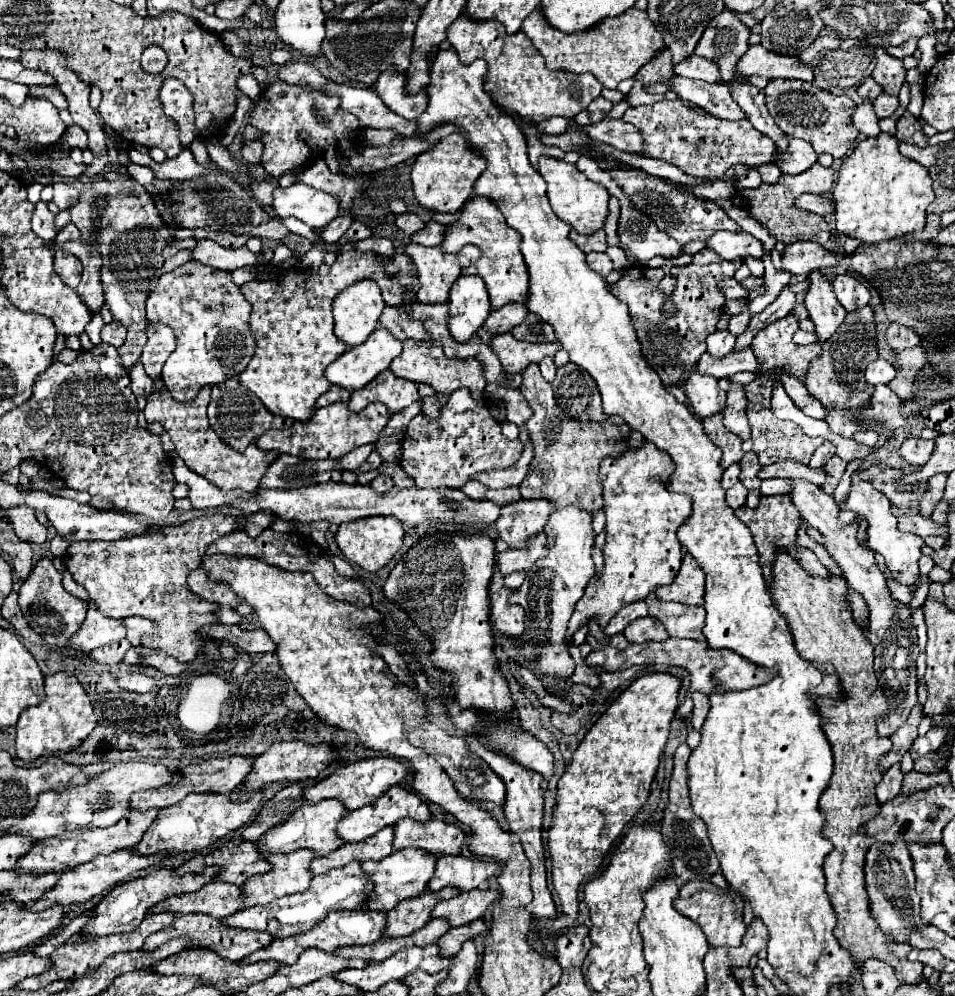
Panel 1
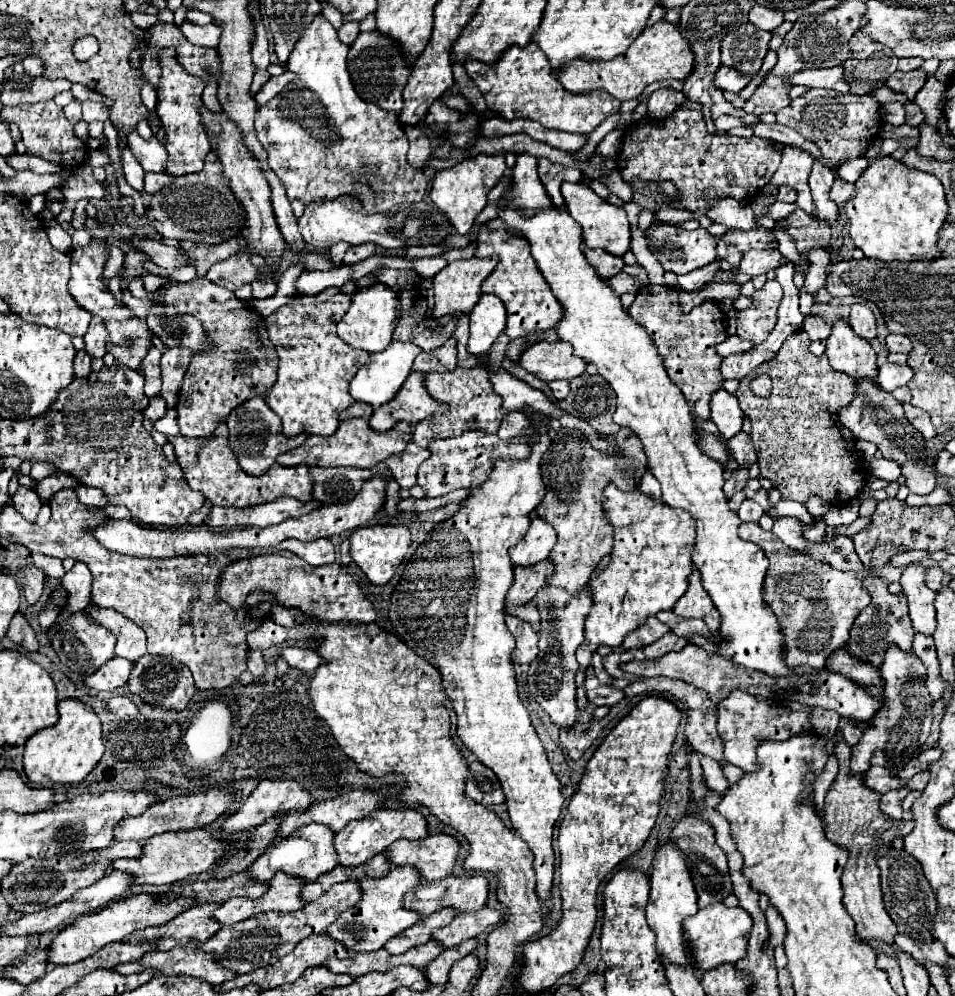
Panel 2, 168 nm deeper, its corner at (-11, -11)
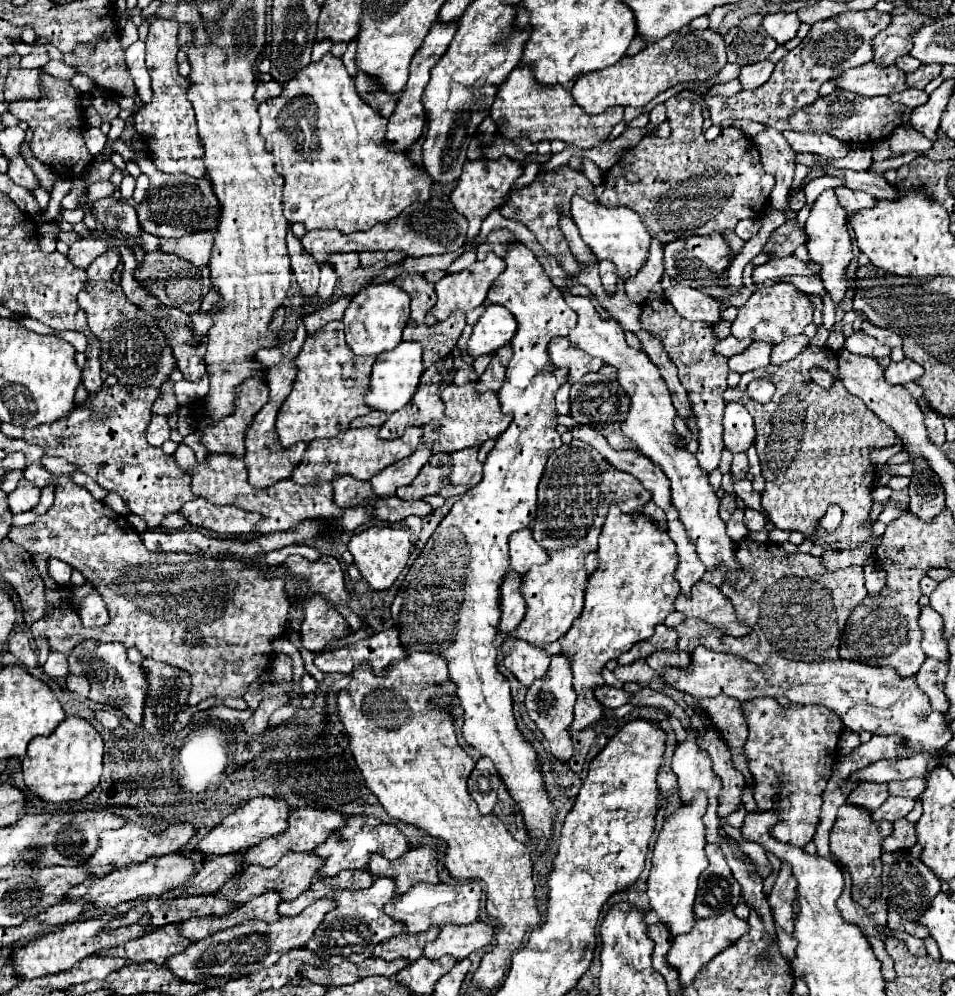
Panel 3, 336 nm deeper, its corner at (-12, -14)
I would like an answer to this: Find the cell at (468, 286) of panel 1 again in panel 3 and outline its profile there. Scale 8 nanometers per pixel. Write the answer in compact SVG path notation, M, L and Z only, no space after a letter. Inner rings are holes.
M490 303L484 315L472 329L472 337L468 341L468 355L474 359L478 355L490 355L502 345L510 343L516 331L516 319L502 305Z

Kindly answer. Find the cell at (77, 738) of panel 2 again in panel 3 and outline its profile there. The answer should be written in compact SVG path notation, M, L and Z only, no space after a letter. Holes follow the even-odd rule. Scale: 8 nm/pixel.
M66 717L52 735L36 737L28 743L28 755L22 759L26 787L48 803L76 801L90 793L102 775L104 741L96 727L82 717Z

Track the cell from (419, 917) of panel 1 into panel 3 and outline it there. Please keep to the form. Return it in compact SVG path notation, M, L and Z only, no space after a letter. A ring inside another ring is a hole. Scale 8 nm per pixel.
M430 927L428 931L422 931L420 935L414 933L402 933L396 937L390 937L382 943L378 943L378 947L374 947L374 955L372 957L382 957L386 961L394 961L398 957L416 961L418 957L422 957L422 949L426 941L434 941L440 935L440 927Z

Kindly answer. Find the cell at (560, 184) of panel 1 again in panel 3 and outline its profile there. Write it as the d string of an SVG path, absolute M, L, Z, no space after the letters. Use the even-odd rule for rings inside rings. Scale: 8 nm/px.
M578 195L572 197L572 207L570 207L572 219L580 229L580 235L584 239L584 243L592 249L592 253L598 259L608 259L618 267L618 275L622 279L628 279L630 275L634 275L634 271L638 271L638 267L642 267L642 263L646 261L648 249L650 249L650 233L646 231L646 227L642 225L642 221L638 219L638 215L634 211L630 211L628 207L604 207L598 201L590 203Z

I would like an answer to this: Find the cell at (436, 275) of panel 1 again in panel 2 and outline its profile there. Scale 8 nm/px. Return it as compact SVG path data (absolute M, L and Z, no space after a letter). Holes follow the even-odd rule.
M497 256L457 260L447 264L433 278L435 306L433 316L441 318L455 312L471 312L481 298L483 280L495 270Z

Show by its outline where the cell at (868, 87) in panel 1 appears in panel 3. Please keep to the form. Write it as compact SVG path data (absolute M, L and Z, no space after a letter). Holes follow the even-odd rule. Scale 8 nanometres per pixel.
M904 89L902 93L896 93L896 95L890 95L890 99L894 101L894 103L902 103L902 105L906 105L906 107L918 107L918 105L922 105L922 103L926 103L926 99L928 99L928 95L924 93L924 91L916 91L916 89Z

